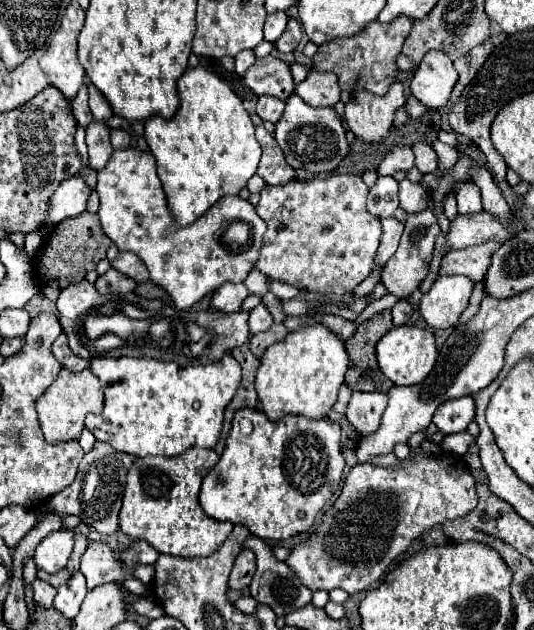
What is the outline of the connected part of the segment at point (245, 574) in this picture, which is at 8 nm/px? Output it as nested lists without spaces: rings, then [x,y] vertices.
[[[245,548],[245,550],[241,550],[241,554],[235,560],[235,566],[229,576],[229,588],[241,590],[241,588],[249,586],[253,574],[255,574],[255,554],[249,548]]]

